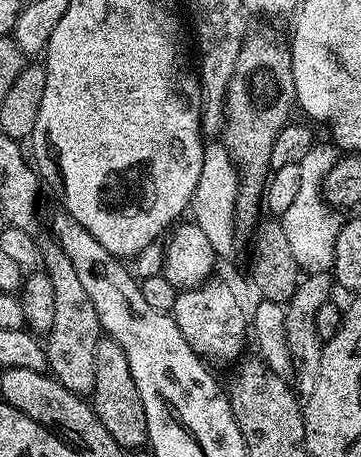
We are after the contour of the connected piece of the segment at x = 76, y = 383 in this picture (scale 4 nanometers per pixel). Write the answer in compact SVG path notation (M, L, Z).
M46 241L43 245L43 271L49 276L53 288L51 320L47 325L49 342L46 340L43 345L48 361L47 369L56 381L67 387L67 391L89 395L95 387L95 347L103 336L99 315L95 315L91 298L83 288L75 267L71 267L71 259L67 259L56 241Z

